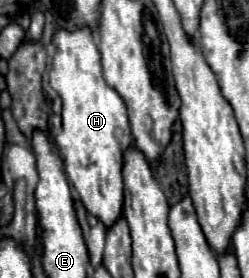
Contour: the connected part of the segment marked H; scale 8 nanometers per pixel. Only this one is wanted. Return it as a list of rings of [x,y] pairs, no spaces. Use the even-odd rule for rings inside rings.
[[[88,26],[74,32],[58,28],[54,34],[56,54],[50,72],[50,86],[62,98],[62,132],[56,136],[56,146],[66,164],[66,176],[78,192],[84,208],[96,216],[106,228],[110,228],[120,216],[124,206],[122,164],[124,150],[132,144],[128,114],[124,100],[104,84],[100,68],[100,52],[94,42],[94,34]]]

